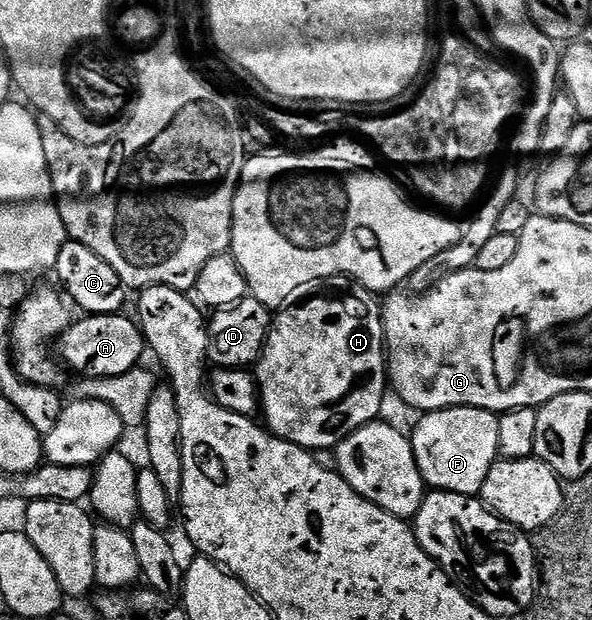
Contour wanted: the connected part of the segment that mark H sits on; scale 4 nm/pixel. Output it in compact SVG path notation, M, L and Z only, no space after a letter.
M353 283L348 287L352 288L346 289L345 292L336 292L333 296L312 296L309 300L302 301L301 304L292 302L283 310L277 311L272 326L268 330L268 341L264 343L264 350L260 353L260 359L254 365L256 387L260 389L260 407L262 417L264 416L265 420L263 423L273 436L279 440L289 440L300 448L309 450L317 448L335 449L336 445L341 444L347 436L354 434L354 430L373 423L380 415L379 407L382 406L382 398L390 384L386 371L386 345L381 301L360 284Z

